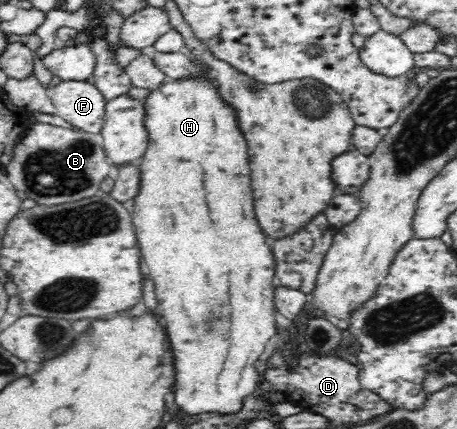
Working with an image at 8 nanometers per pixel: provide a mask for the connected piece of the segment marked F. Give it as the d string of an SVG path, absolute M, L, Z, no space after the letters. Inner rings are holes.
M61 81L48 93L56 114L80 132L99 134L107 98L90 81Z

